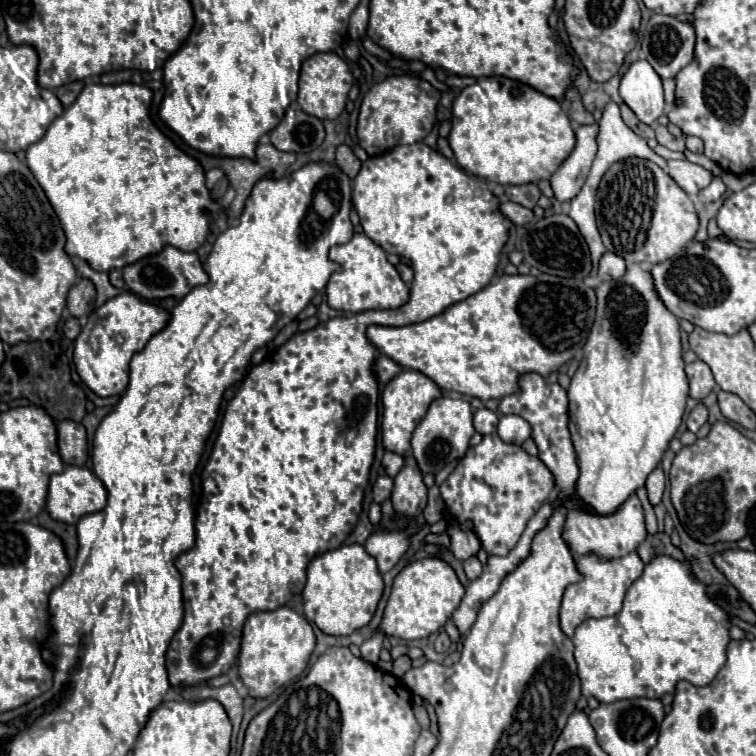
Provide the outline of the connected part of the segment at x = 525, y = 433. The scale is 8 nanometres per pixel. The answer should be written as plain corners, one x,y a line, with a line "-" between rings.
501,416
497,424
497,434
507,444
523,444
531,436
531,426
519,416

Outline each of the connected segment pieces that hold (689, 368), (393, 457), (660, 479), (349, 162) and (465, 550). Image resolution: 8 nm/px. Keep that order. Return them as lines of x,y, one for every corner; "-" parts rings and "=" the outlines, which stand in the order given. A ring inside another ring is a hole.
695,360
685,366
685,374
689,378
689,396
695,400
703,400
713,388
715,378
711,374
711,368
703,360
=
385,452
385,456
383,456
383,468
385,468
385,472
387,472
391,478
397,476
397,472
403,468
403,464
405,464
403,456
399,456
399,454
395,454
395,452
=
657,466
657,468
649,474
645,486
647,486
647,494
649,494
651,504
653,504
653,506
659,504
659,502
661,502
661,496
663,496
663,490
665,490
665,474
663,474
661,466
=
341,144
337,148
337,164
339,168
349,176
349,178
355,178
359,168
361,168
361,162
359,158
353,154
353,150
347,146
347,144
=
453,520
453,524
447,526
447,534
451,540
449,550
453,550
453,556
457,560
467,560
469,556
475,556
481,548
479,538
475,536
473,530
461,530
461,526

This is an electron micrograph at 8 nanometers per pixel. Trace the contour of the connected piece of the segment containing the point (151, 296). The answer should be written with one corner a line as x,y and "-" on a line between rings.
165,246
161,252
145,256
141,260
125,266
123,278
125,278
127,288
145,300
163,300
167,296
181,298
181,296
185,296
185,292
189,292
189,288
207,284
207,280
209,280
203,270
203,264
195,252
183,252
173,246

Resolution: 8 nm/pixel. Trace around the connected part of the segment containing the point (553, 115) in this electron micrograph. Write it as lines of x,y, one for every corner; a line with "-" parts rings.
477,78
475,84
463,88
459,96
453,100
453,120
449,132
449,146
455,154
457,164
471,176
485,178
487,182
497,184
529,184
551,178
551,174
559,168
559,164
571,154
575,146
575,132
571,130
569,118
555,98
549,98
535,88
503,78

